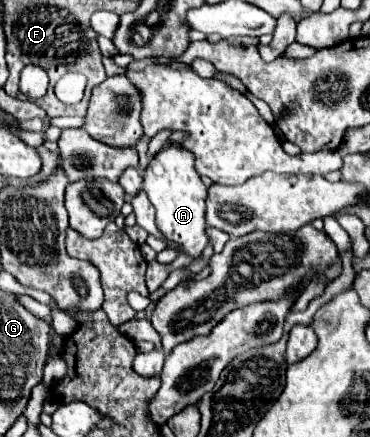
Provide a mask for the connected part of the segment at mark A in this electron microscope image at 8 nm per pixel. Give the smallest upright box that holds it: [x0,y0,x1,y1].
[142,144,208,258]

